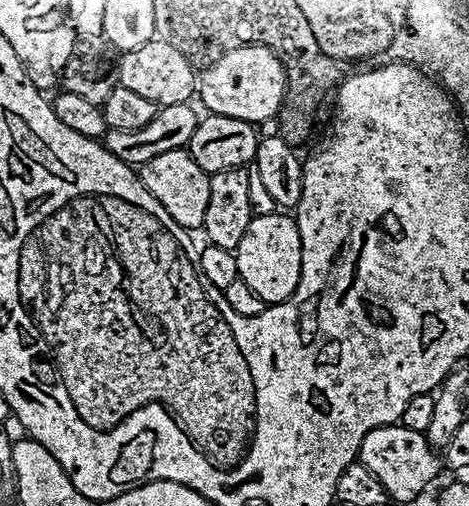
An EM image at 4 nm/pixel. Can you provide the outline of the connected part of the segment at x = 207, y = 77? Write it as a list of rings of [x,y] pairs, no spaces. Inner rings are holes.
[[[249,46],[234,49],[233,53],[226,53],[221,61],[201,71],[197,79],[197,99],[207,106],[206,110],[210,114],[237,117],[246,123],[262,125],[266,119],[271,121],[276,118],[279,106],[282,105],[286,83],[287,75],[284,71],[284,63],[275,51],[264,46]]]

